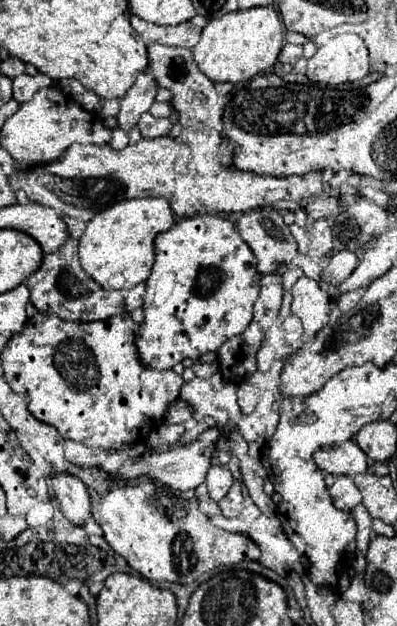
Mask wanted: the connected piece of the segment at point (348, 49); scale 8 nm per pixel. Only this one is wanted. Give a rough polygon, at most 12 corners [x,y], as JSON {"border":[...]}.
{"border":[[347,23],[308,37],[307,77],[323,85],[361,81],[363,39]]}

